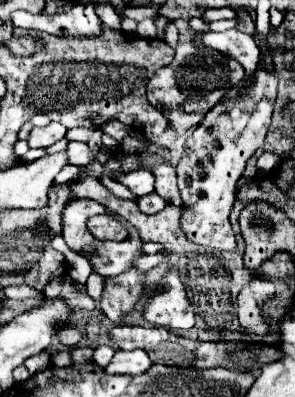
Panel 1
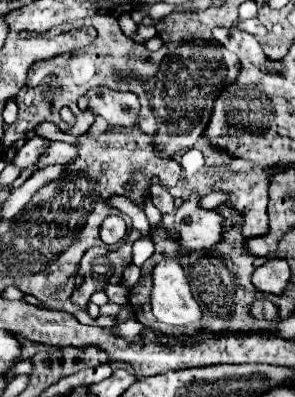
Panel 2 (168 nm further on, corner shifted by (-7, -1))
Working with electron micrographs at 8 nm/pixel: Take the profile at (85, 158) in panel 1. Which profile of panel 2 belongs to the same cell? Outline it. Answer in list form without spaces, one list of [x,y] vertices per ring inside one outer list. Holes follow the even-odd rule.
[[[53,142],[51,148],[47,152],[43,152],[43,156],[39,158],[39,168],[47,166],[47,164],[67,164],[75,158],[77,154],[77,146],[75,144],[67,144],[67,142]]]

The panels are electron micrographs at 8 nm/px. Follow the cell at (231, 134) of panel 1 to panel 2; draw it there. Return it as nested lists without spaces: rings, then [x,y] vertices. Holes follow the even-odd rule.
[[[193,194],[175,212],[175,230],[179,242],[189,250],[213,248],[223,240],[223,214],[217,208],[201,208],[201,194]]]

